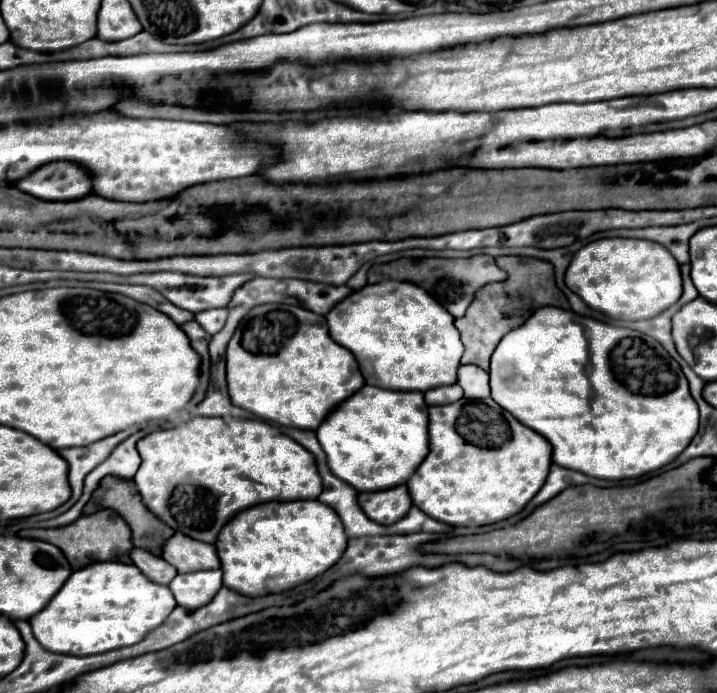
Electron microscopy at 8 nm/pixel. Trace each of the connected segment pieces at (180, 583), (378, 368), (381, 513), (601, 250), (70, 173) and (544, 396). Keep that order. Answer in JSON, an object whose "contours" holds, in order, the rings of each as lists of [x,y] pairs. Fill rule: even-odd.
{"contours":[[[[196,571],[186,575],[176,575],[170,583],[180,607],[194,611],[194,607],[204,607],[222,587],[222,571]]],[[[380,281],[376,285],[364,285],[358,291],[352,291],[338,307],[334,307],[328,315],[328,329],[336,343],[350,349],[356,357],[360,371],[368,385],[394,389],[394,391],[428,391],[430,387],[450,385],[456,381],[456,371],[460,367],[462,357],[462,341],[460,333],[454,325],[454,317],[420,285],[408,281]]],[[[406,485],[392,487],[390,491],[360,493],[358,503],[360,503],[362,511],[368,515],[368,519],[372,519],[372,521],[376,521],[380,525],[396,523],[412,507],[412,499],[408,495]]],[[[596,239],[584,245],[566,269],[566,287],[574,291],[590,309],[610,319],[640,321],[660,315],[682,295],[680,267],[660,243],[636,243],[642,239]]],[[[68,161],[48,163],[20,179],[16,187],[46,201],[72,201],[92,193],[90,175],[80,165]]],[[[540,307],[522,327],[502,337],[502,343],[498,343],[492,355],[492,361],[490,361],[490,387],[492,387],[492,399],[502,409],[510,411],[522,425],[538,431],[550,441],[554,463],[566,469],[586,473],[590,477],[598,477],[598,479],[632,479],[632,477],[640,477],[640,475],[658,471],[664,465],[672,463],[682,453],[682,449],[688,447],[690,439],[698,431],[698,405],[688,391],[688,381],[680,365],[666,353],[666,349],[660,347],[658,341],[654,341],[652,337],[640,331],[626,329],[626,327],[614,327],[614,325],[608,325],[608,323],[602,323],[590,317],[580,317],[560,307]]]]}

